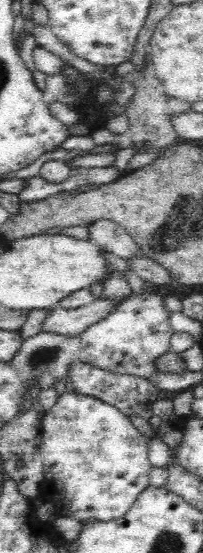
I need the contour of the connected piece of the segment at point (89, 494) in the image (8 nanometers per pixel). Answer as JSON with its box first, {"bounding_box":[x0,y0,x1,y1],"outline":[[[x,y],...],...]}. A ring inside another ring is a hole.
{"bounding_box":[39,388,153,522],"outline":[[[71,388],[44,414],[40,426],[39,451],[44,477],[40,494],[54,504],[58,516],[71,516],[80,521],[97,518],[103,522],[122,517],[137,495],[150,485],[149,473],[153,465],[148,458],[148,439],[117,408]]]}

